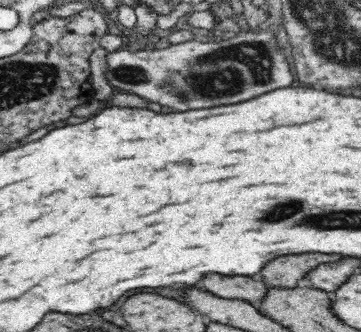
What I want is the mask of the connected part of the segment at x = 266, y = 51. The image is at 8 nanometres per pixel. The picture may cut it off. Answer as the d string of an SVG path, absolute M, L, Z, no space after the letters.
M273 27L259 32L241 30L239 34L213 41L194 39L163 49L143 49L134 53L124 47L107 53L106 64L105 77L112 87L178 112L236 104L292 84L292 72L282 47L278 47Z

